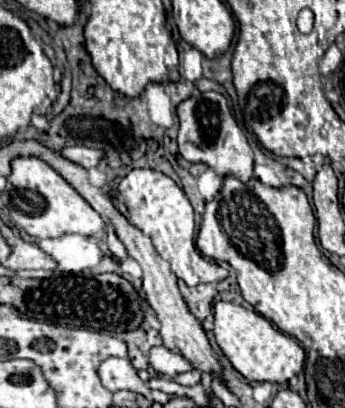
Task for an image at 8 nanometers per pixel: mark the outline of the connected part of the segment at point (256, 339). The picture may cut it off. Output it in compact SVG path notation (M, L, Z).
M217 301L213 305L215 311L215 341L231 361L231 365L247 379L247 381L269 381L269 383L287 383L293 375L303 371L305 351L291 337L275 329L263 315L245 309L237 303Z

